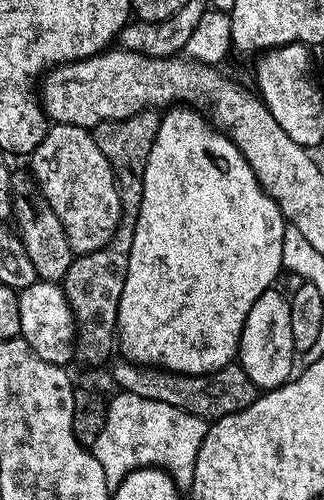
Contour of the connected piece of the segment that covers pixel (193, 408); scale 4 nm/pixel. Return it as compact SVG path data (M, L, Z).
M124 358L117 359L112 361L112 364L114 363L113 380L118 384L116 387L120 391L139 394L139 398L167 402L167 406L187 410L191 414L200 416L206 422L218 420L227 414L235 414L239 410L251 406L251 402L255 402L259 395L259 389L255 386L255 382L251 382L251 378L247 378L247 374L237 362L220 368L218 372L192 376L191 374L169 372L160 366L135 364Z

